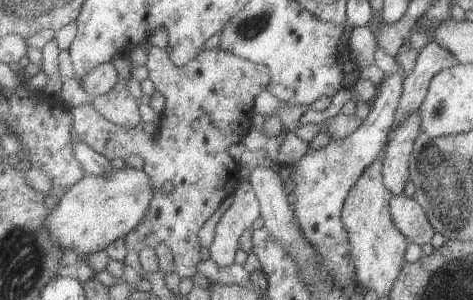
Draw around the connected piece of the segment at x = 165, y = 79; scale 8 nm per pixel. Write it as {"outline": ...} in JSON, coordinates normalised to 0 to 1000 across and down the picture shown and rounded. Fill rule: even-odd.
{"outline":[[[313,153],[313,200],[307,213],[313,260],[323,273],[338,310],[353,323],[353,350],[338,390],[338,417],[332,457],[321,457],[304,440],[302,413],[283,423],[256,420],[228,403],[195,343],[173,347],[154,360],[159,410],[154,420],[159,457],[173,473],[186,473],[207,510],[228,530],[266,530],[275,517],[298,530],[304,567],[323,597],[328,657],[321,660],[317,703],[300,740],[288,753],[266,790],[271,833],[288,840],[304,837],[307,823],[338,823],[338,813],[355,820],[370,850],[370,903],[383,930],[397,920],[416,927],[416,890],[427,870],[427,817],[423,817],[423,763],[446,737],[448,717],[461,703],[461,690],[478,657],[493,650],[505,603],[512,593],[503,563],[503,540],[486,517],[482,497],[495,477],[507,477],[524,423],[507,417],[507,403],[535,403],[512,363],[474,363],[474,357],[499,357],[499,350],[537,350],[541,317],[567,300],[573,283],[575,233],[558,213],[543,213],[533,200],[495,183],[469,153],[431,167],[410,203],[391,220],[372,217],[362,200],[362,177],[351,157]],[[359,603],[368,627],[359,643],[345,640],[342,610]]]}

